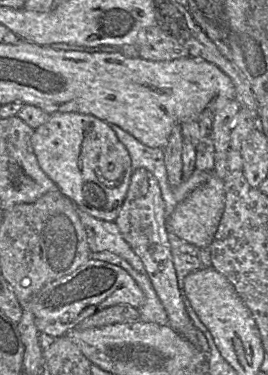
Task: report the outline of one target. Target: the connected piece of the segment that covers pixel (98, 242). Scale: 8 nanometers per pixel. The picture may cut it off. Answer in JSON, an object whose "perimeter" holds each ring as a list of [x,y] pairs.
{"perimeter":[[[77,208],[79,219],[85,229],[91,253],[112,252],[125,259],[136,271],[146,273],[141,259],[123,238],[115,221],[100,220]]]}

